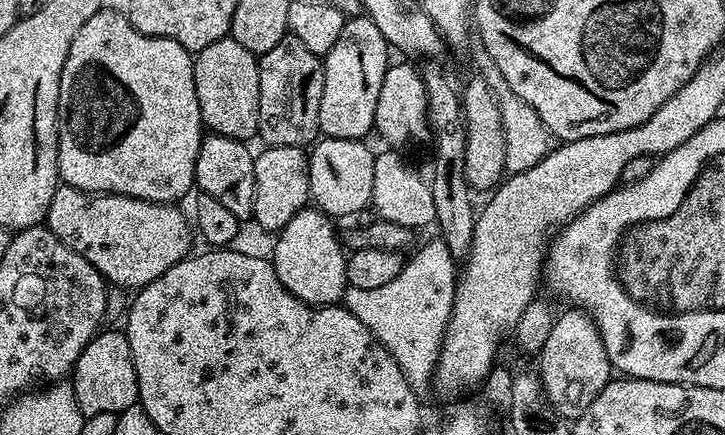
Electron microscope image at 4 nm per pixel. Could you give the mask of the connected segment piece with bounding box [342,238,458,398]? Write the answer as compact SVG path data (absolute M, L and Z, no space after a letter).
M441 238L428 240L418 248L411 253L412 260L410 256L398 278L390 278L390 282L371 290L349 286L344 290L342 304L350 314L354 314L354 318L358 318L358 322L362 322L362 326L366 326L366 330L370 330L370 334L374 334L374 338L378 338L378 342L392 355L394 362L398 362L398 370L402 370L402 374L412 383L417 396L424 398L427 397L428 388L430 392L450 314L454 310L458 260L450 254L450 246Z

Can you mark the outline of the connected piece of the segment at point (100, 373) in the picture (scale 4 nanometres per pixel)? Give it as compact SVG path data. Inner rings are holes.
M123 331L97 332L72 367L70 383L86 418L98 414L119 414L137 404L140 398L138 374L134 370L134 354L130 354L127 335Z

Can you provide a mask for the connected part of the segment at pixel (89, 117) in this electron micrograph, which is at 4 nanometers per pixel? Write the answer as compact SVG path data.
M102 10L78 30L74 42L70 42L70 54L66 54L66 66L62 66L62 78L58 90L58 162L60 163L61 181L74 186L83 192L109 192L130 198L142 198L155 204L171 204L193 191L196 183L196 159L202 139L202 121L198 110L198 94L194 90L194 70L192 69L193 53L188 52L178 42L170 38L147 36L129 22L123 12Z

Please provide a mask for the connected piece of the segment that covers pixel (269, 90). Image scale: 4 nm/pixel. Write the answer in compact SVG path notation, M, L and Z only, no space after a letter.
M290 34L277 42L266 54L259 57L258 70L258 126L259 139L264 139L265 145L294 146L304 148L311 145L321 135L322 129L318 122L318 106L322 106L324 97L324 61L318 54L313 54L300 39Z

